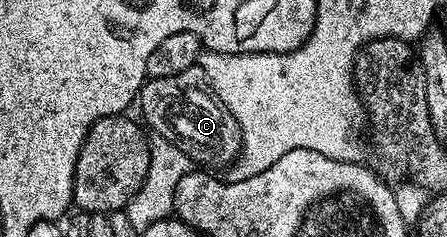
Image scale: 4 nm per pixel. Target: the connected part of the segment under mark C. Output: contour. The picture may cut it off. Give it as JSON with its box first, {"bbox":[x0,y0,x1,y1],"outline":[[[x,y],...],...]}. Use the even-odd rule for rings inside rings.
{"bbox":[136,65,242,168],"outline":[[[197,65],[188,68],[188,72],[179,72],[177,76],[147,80],[136,102],[139,107],[142,105],[145,125],[151,131],[154,129],[159,139],[171,142],[177,153],[189,158],[191,163],[206,168],[226,168],[242,152],[242,133],[232,112],[228,112],[226,105],[214,97],[206,73]]]}

